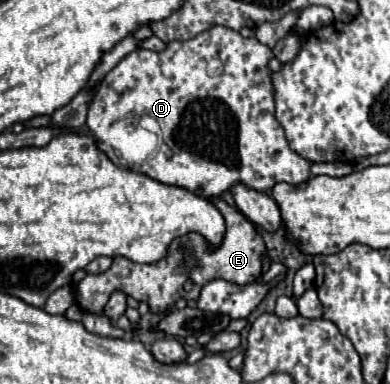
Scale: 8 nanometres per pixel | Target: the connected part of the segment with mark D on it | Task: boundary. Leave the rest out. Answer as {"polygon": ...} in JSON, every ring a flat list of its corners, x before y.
{"polygon":[[213,26,211,30,185,40,185,42,169,42,167,48,163,52,153,52,153,50,135,50,131,54,127,54,103,80,101,88,97,90,91,106,89,106,89,114,87,114,87,128,95,138,95,144,101,152,105,152,109,156,109,160,113,163,130,169,135,172,147,174,157,182,163,184,171,184,171,186,179,186,185,188,189,192,203,188,205,196,221,196,225,190,229,190,235,182,243,182,249,188,267,192,271,190,271,186,275,182,289,182,289,184,299,184,305,182,311,174,309,174,309,162,305,158,301,158,297,152,291,150,287,138,285,138,285,130,279,126,279,122,275,120,275,104,273,104,273,94,271,94,271,70,267,66,267,62,273,58,271,48,263,46,257,38,243,38,239,32,225,28,225,26]]}

